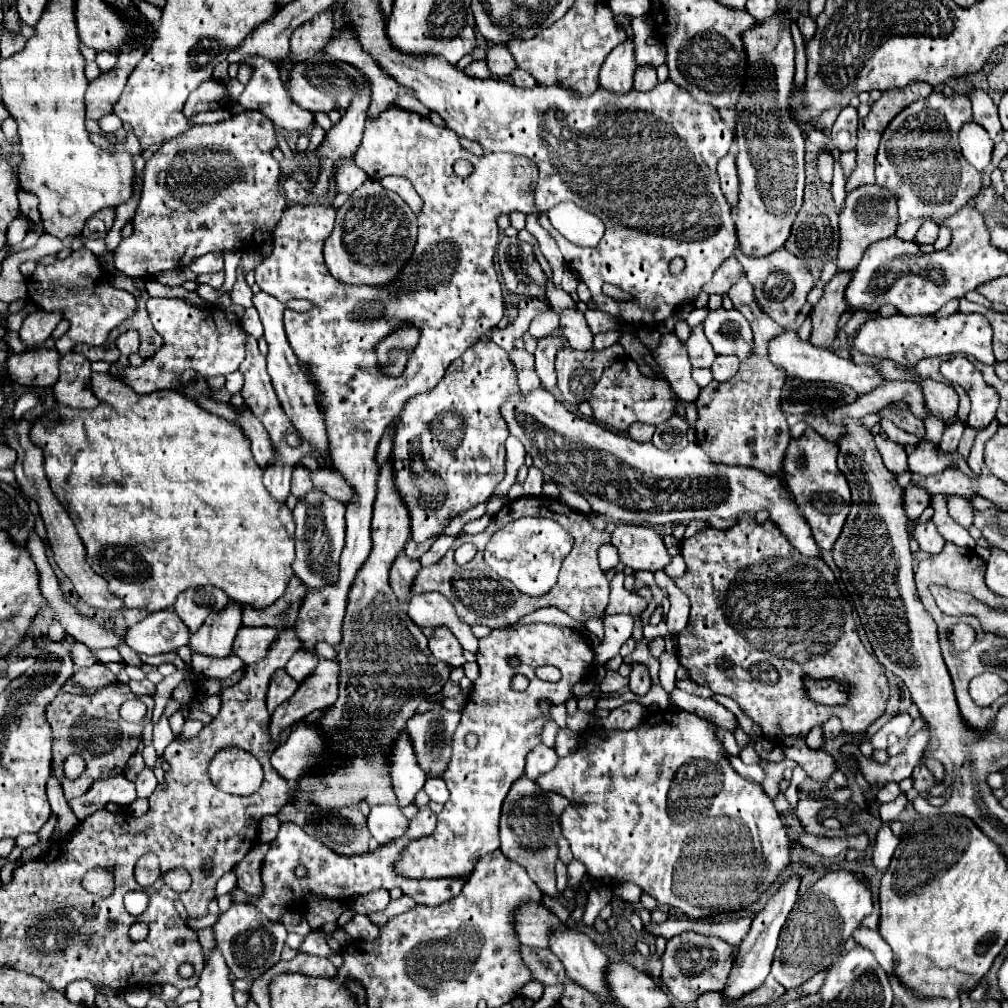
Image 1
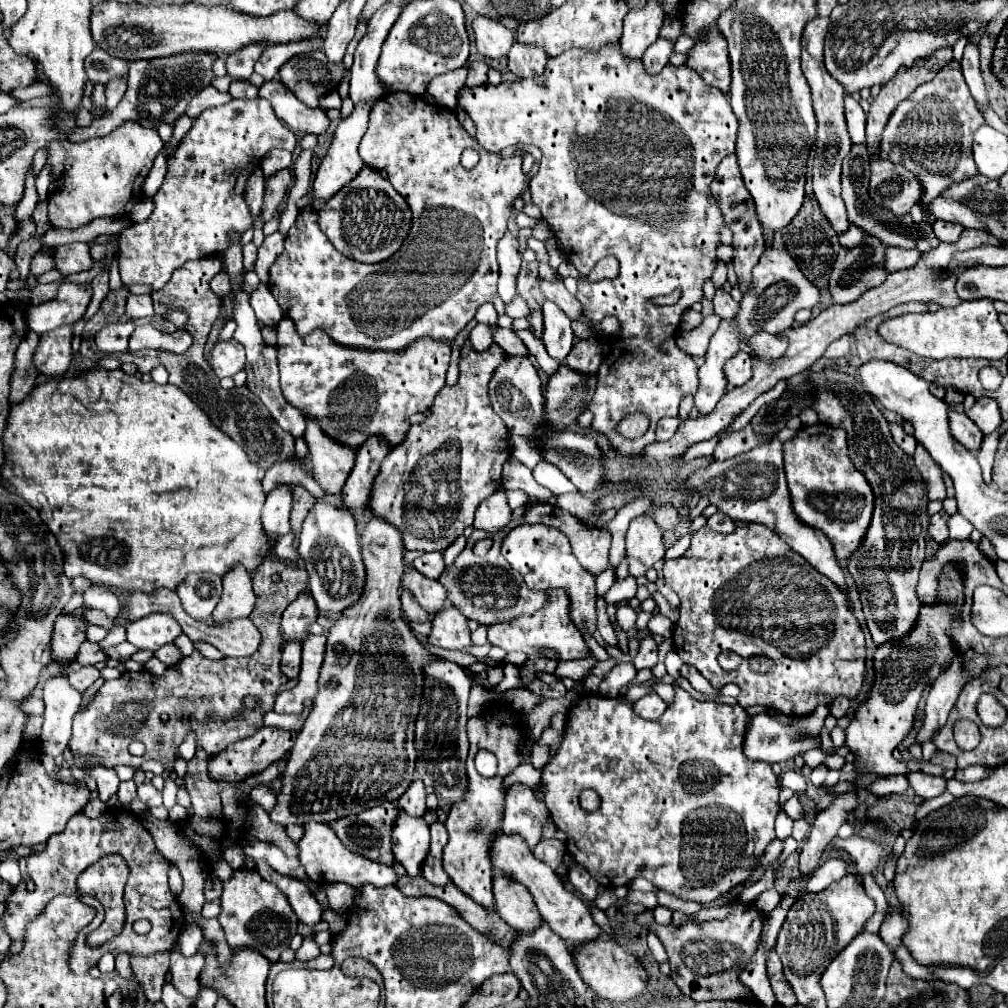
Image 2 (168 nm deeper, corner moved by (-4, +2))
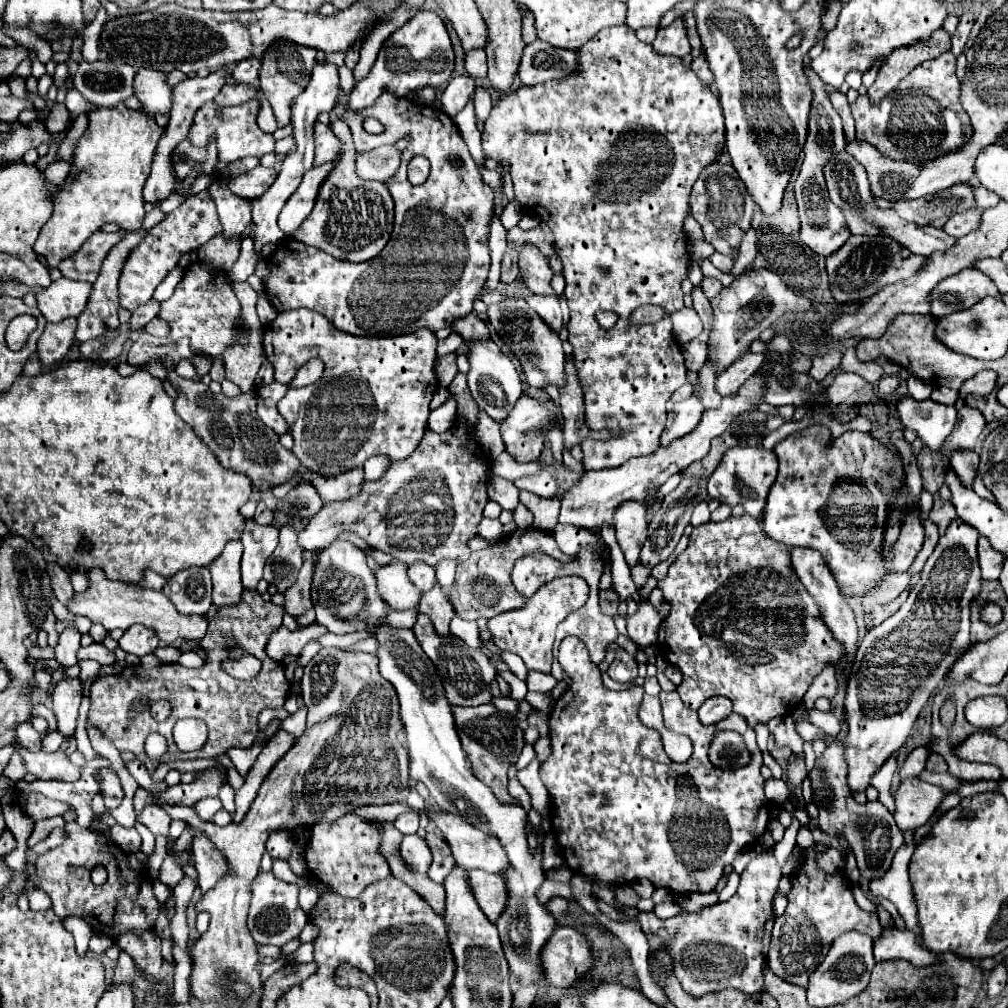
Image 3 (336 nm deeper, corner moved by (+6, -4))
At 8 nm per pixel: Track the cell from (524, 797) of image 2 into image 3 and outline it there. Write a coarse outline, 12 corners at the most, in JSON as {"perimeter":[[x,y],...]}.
{"perimeter":[[452,707],[470,767],[502,803],[524,739],[514,717]]}

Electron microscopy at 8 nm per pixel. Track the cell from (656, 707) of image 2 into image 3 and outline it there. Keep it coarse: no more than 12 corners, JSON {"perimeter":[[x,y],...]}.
{"perimeter":[[644,695],[638,717],[646,727],[664,729],[658,697]]}

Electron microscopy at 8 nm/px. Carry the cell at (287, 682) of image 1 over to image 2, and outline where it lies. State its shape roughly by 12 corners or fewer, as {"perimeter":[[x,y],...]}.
{"perimeter":[[302,643],[282,645],[282,673],[296,679],[300,673]]}

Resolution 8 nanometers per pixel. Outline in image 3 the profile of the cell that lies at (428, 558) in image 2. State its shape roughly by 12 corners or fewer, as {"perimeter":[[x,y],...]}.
{"perimeter":[[412,563],[408,577],[420,591],[436,583],[434,567]]}

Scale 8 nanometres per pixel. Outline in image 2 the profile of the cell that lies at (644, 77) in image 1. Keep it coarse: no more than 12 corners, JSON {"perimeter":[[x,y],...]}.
{"perimeter":[[660,37],[642,57],[648,73],[660,73],[674,43]]}

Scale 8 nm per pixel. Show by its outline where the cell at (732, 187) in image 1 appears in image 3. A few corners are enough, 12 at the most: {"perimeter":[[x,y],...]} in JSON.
{"perimeter":[[730,163],[690,193],[704,239],[732,261],[756,203]]}

